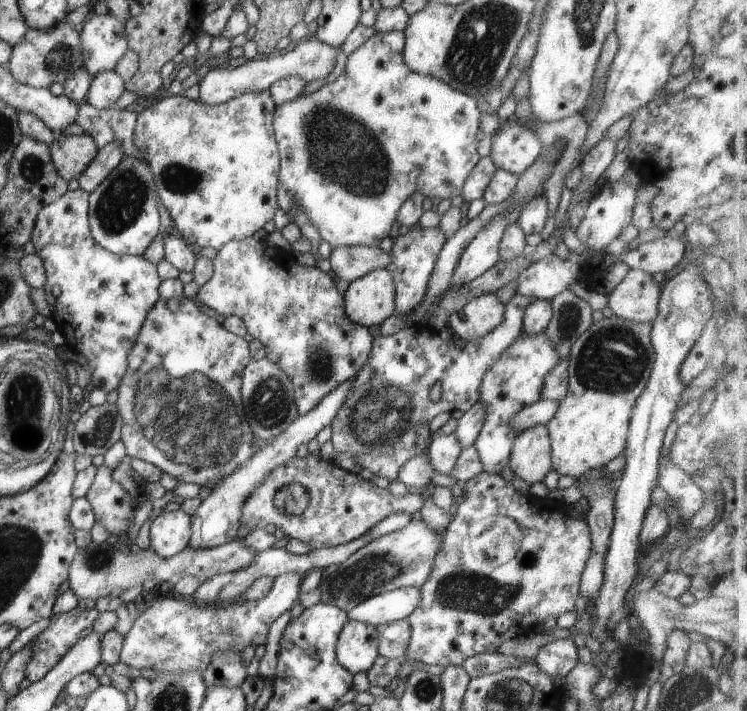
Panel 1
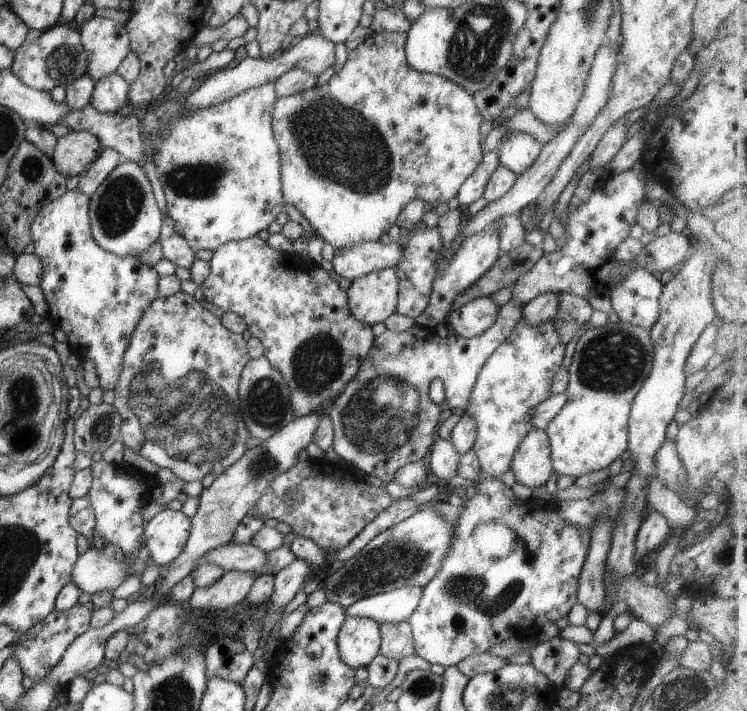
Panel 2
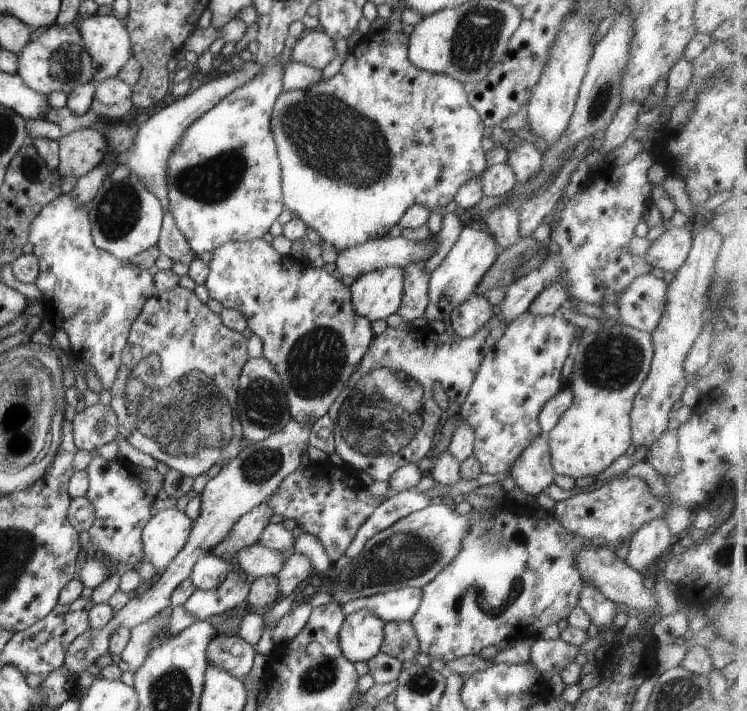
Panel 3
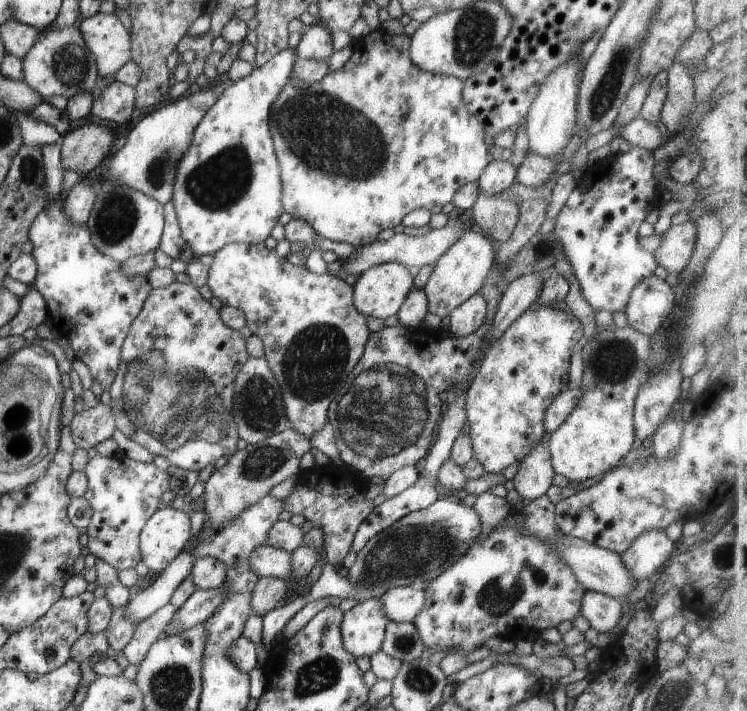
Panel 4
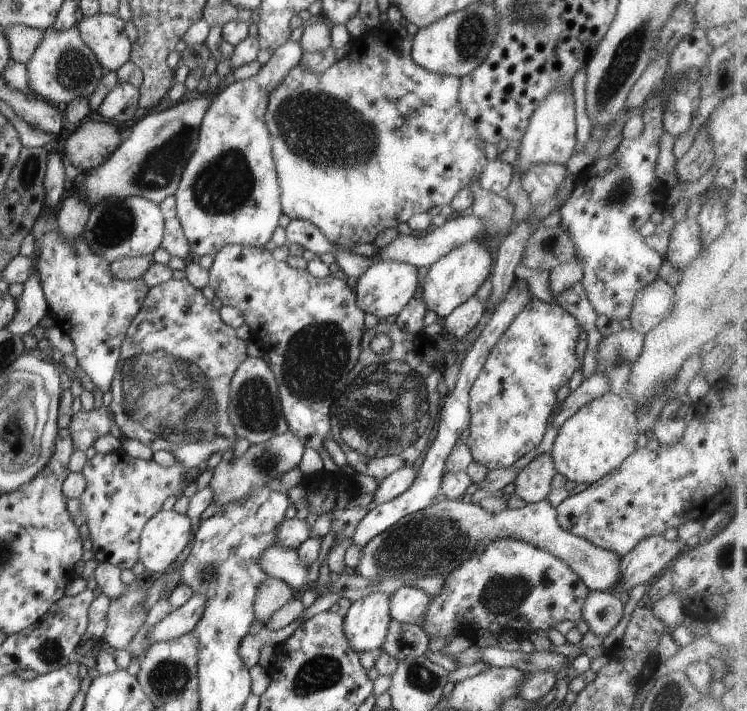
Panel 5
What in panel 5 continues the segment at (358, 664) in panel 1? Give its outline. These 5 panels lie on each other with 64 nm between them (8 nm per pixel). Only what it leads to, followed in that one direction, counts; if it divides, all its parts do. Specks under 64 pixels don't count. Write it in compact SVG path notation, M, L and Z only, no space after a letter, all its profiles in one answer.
M381 592L369 594L351 603L345 611L343 634L355 652L372 653L383 644L387 625L392 619L388 613L389 597Z

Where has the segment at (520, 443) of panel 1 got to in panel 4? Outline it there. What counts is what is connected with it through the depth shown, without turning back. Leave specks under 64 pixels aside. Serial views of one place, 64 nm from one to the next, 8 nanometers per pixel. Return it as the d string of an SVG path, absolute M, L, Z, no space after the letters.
M539 442L520 460L512 481L514 489L532 501L545 493L553 475L548 445Z

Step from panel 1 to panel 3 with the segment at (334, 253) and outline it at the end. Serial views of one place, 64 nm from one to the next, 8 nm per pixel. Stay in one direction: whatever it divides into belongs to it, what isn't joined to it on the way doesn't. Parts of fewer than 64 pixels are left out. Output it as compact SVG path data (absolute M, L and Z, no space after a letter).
M401 235L393 237L379 237L371 239L361 244L341 249L334 260L335 268L341 276L351 276L351 278L359 278L362 274L369 271L394 266L403 268L407 263L427 260L431 257L438 245L438 239L435 235L429 235L424 241L411 241L401 237Z

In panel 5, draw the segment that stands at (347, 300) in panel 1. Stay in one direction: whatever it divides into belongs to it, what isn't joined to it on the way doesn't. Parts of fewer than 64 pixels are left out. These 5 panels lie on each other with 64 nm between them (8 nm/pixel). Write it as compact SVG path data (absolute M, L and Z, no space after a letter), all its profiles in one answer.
M377 260L371 263L356 280L354 293L357 308L363 313L373 314L376 318L396 315L415 294L418 271L413 265L399 261Z

